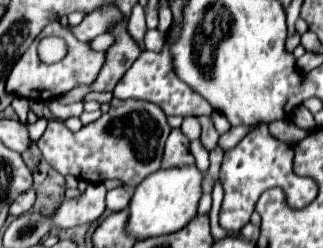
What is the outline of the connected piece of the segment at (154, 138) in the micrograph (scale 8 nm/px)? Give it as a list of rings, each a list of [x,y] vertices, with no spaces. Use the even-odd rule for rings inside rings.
[[[111,100],[111,110],[97,122],[83,126],[79,132],[71,132],[61,120],[49,120],[37,146],[43,152],[43,158],[63,176],[73,174],[87,182],[113,178],[121,180],[123,186],[135,188],[161,168],[163,122],[165,114],[157,104],[145,100]]]

